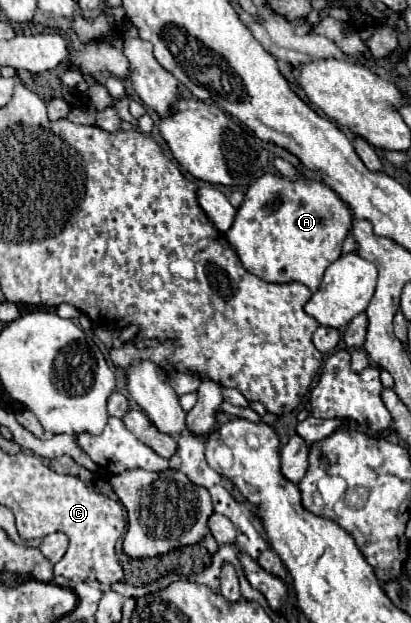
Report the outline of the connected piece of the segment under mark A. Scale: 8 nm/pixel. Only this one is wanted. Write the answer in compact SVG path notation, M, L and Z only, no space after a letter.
M280 174L260 176L238 206L226 240L242 266L264 282L300 282L318 290L324 270L342 254L342 242L352 228L350 206L324 182L312 178L288 180Z

